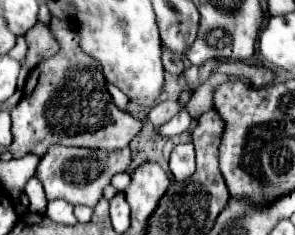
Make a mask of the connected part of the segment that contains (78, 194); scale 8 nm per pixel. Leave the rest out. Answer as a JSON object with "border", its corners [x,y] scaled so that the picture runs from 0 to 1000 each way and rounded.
{"border":[[[176,621],[163,655],[136,681],[122,715],[122,757],[142,774],[163,851],[210,843],[251,877],[258,868],[319,877],[339,851],[353,791],[373,783],[373,757],[400,732],[434,723],[434,698],[441,698],[434,630],[414,630],[407,647],[339,647],[298,630]]]}

